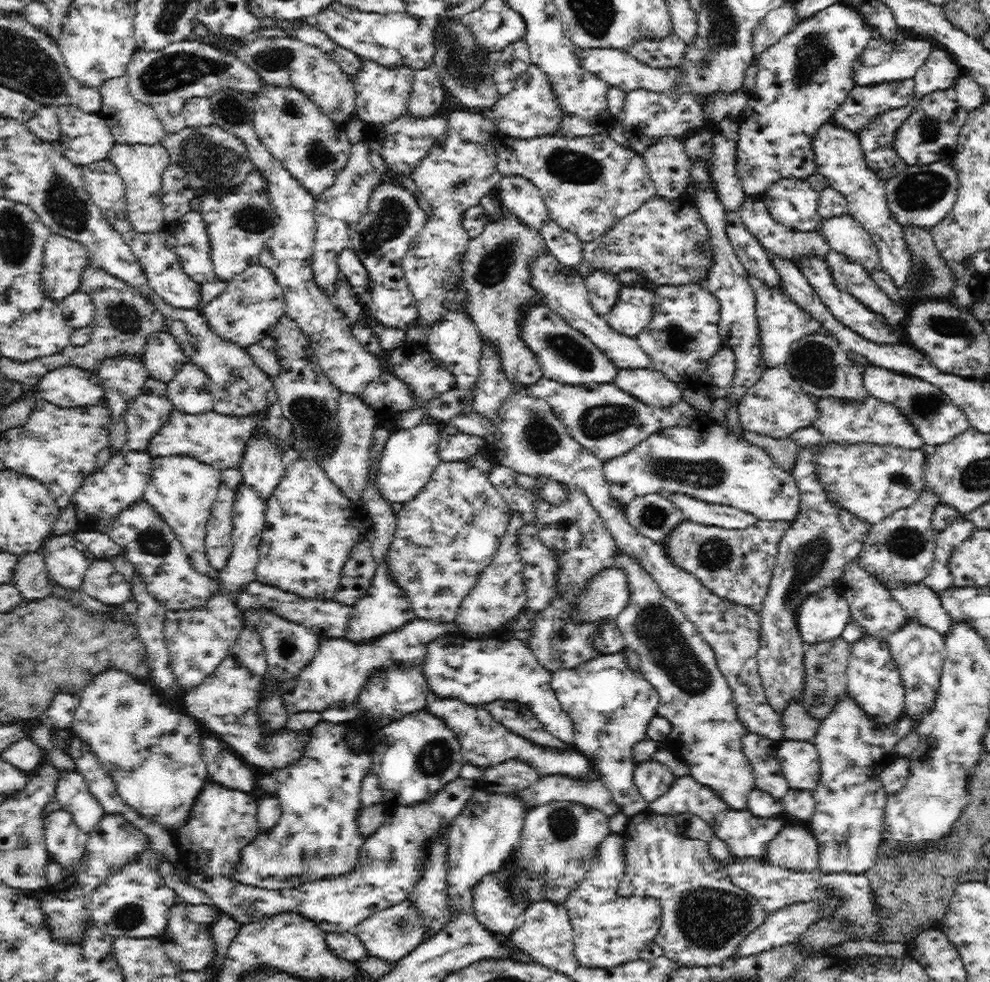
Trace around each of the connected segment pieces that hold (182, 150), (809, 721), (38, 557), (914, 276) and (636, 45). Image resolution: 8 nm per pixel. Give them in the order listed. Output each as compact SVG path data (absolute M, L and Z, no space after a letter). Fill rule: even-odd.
M213 124L199 127L184 126L179 131L167 133L164 136L164 146L168 146L170 154L178 154L176 164L186 172L191 186L198 192L202 188L214 192L238 187L253 170L247 146L236 135Z
M794 702L792 706L788 706L784 713L781 714L784 726L784 741L814 740L818 728L820 728L820 719L814 719L806 713L806 709L802 703Z
M44 546L37 551L19 555L20 564L16 568L14 581L24 600L37 601L53 594L53 582L44 562Z
M908 225L904 227L903 234L905 243L911 247L912 267L908 283L904 287L898 288L898 293L901 294L901 299L908 305L908 310L911 310L916 304L922 304L922 302L942 301L948 298L956 277L936 249L930 229Z
M674 34L662 39L640 36L628 47L628 54L652 68L676 69L688 53L688 46Z

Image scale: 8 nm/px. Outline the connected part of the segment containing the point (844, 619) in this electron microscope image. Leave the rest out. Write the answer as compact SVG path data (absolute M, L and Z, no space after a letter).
M835 586L812 593L799 606L797 625L806 644L837 639L850 622L848 601Z

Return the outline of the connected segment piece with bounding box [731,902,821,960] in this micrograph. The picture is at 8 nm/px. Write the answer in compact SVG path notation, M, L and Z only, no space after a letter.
M811 902L792 904L767 913L765 921L738 945L731 960L794 943L809 926L820 919L817 904Z

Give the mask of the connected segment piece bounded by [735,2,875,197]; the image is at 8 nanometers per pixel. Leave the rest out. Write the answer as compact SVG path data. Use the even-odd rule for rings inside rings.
M838 2L820 12L816 12L812 16L805 19L800 19L797 25L791 30L790 34L782 38L780 42L776 42L776 45L764 50L763 53L757 55L758 72L755 77L754 89L749 92L748 104L746 111L741 115L740 126L738 127L738 140L735 156L735 171L737 177L742 182L744 192L749 196L758 197L770 183L776 182L780 178L800 178L809 181L814 177L817 177L817 166L813 157L812 150L812 136L816 134L816 130L820 128L821 124L828 119L833 118L835 110L846 100L849 92L855 88L853 84L853 62L856 62L856 58L860 58L861 51L866 50L870 40L874 37L873 28L866 23L862 14L858 8L848 6L845 3Z

